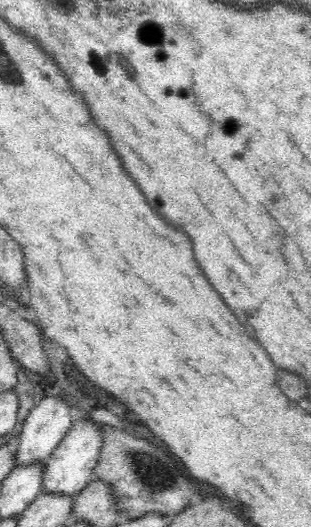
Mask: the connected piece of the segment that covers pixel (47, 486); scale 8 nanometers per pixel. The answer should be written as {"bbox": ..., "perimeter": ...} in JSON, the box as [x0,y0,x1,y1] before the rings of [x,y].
{"bbox":[42,414,103,500],"perimeter":[[[89,414],[73,421],[65,438],[45,462],[42,491],[50,495],[69,495],[75,500],[75,496],[90,483],[90,479],[94,476],[95,466],[101,454],[102,439],[103,433],[99,429],[99,424]]]}

